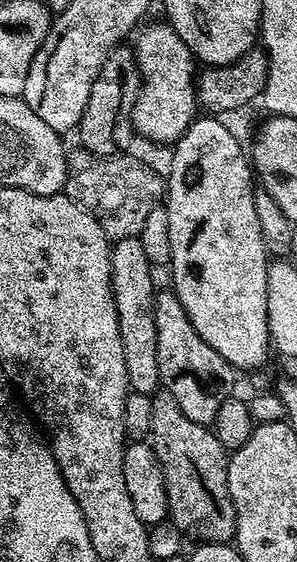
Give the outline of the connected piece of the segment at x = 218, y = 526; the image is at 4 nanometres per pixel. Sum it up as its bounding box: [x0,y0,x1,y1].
[148,390,237,544]

